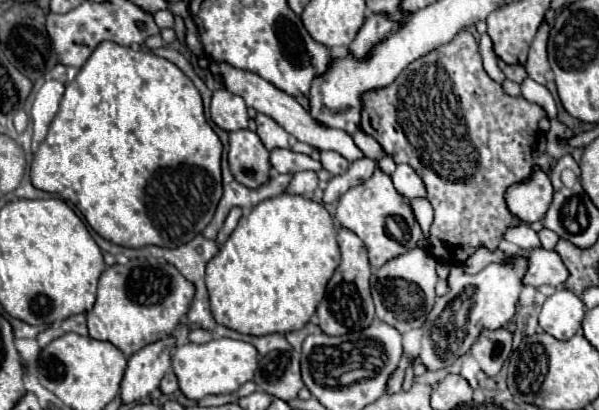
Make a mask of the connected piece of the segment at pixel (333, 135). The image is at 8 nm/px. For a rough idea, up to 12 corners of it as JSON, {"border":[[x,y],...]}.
{"border":[[209,60],[223,88],[271,116],[299,142],[362,158],[343,130],[317,124],[289,94],[261,76]]}

